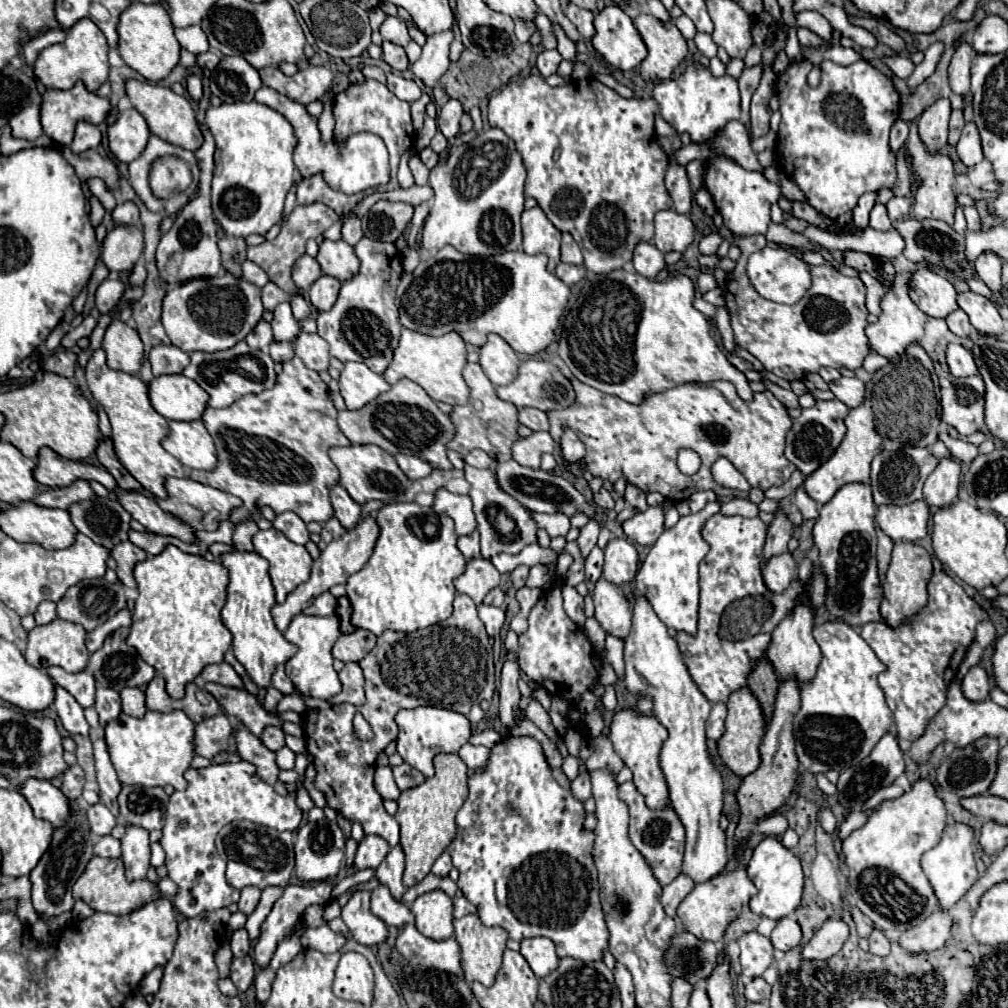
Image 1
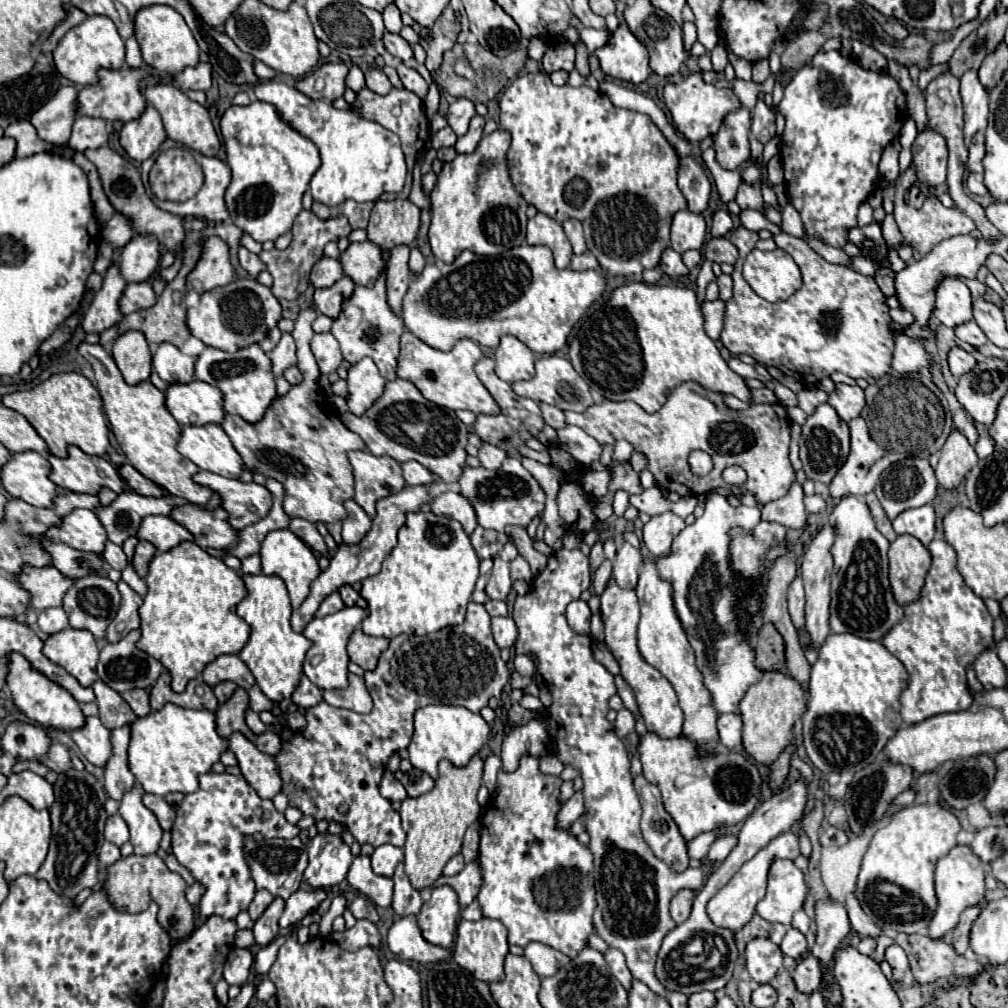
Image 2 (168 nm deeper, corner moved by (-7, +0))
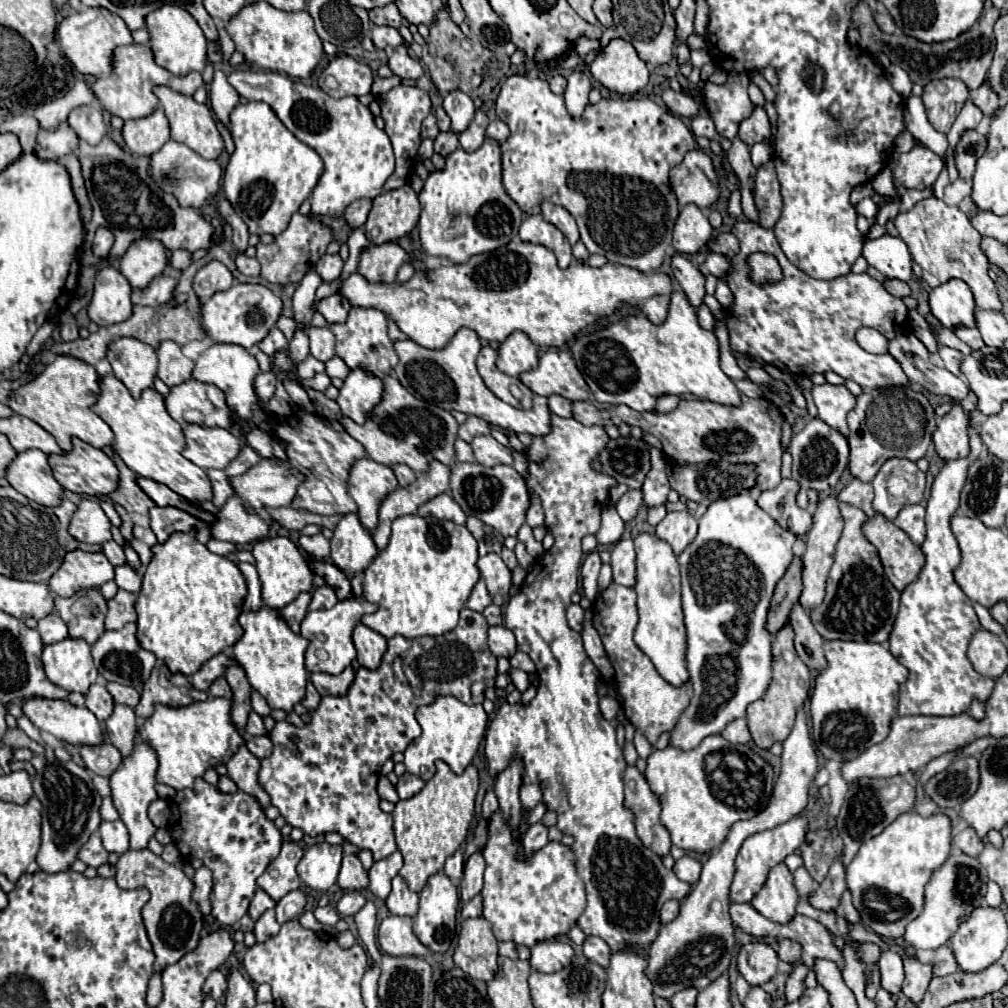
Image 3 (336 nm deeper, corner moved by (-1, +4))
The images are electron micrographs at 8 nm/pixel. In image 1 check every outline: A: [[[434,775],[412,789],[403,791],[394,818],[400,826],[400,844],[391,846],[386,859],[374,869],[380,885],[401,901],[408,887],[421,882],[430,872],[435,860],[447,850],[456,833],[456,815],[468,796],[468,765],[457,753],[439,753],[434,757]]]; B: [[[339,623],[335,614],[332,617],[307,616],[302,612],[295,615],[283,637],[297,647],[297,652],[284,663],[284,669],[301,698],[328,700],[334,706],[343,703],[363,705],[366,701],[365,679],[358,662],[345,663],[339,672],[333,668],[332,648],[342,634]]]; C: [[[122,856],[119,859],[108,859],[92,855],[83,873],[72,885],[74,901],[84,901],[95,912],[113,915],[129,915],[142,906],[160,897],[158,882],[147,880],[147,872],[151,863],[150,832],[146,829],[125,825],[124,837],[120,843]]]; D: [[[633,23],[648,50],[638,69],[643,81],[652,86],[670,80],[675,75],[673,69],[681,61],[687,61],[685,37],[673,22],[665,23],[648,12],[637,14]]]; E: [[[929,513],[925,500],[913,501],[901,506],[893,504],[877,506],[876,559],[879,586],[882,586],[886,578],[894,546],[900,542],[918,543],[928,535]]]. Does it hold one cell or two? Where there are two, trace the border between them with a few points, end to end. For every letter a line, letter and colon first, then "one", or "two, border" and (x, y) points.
A: two, border (400, 844), (404, 854), (401, 879), (405, 888)
B: two, border (338, 672), (337, 675), (341, 683), (341, 689), (329, 700)
C: two, border (121, 858), (125, 877), (128, 880), (133, 881), (146, 878)
D: one
E: two, border (876, 526), (886, 534), (896, 543)

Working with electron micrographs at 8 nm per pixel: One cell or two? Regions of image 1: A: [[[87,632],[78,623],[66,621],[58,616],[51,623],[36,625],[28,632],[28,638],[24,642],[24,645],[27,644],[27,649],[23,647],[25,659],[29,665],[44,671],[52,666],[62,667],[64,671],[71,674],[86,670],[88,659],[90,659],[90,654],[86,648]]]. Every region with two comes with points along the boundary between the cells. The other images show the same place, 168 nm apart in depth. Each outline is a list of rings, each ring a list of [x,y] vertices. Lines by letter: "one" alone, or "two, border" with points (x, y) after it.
A: one

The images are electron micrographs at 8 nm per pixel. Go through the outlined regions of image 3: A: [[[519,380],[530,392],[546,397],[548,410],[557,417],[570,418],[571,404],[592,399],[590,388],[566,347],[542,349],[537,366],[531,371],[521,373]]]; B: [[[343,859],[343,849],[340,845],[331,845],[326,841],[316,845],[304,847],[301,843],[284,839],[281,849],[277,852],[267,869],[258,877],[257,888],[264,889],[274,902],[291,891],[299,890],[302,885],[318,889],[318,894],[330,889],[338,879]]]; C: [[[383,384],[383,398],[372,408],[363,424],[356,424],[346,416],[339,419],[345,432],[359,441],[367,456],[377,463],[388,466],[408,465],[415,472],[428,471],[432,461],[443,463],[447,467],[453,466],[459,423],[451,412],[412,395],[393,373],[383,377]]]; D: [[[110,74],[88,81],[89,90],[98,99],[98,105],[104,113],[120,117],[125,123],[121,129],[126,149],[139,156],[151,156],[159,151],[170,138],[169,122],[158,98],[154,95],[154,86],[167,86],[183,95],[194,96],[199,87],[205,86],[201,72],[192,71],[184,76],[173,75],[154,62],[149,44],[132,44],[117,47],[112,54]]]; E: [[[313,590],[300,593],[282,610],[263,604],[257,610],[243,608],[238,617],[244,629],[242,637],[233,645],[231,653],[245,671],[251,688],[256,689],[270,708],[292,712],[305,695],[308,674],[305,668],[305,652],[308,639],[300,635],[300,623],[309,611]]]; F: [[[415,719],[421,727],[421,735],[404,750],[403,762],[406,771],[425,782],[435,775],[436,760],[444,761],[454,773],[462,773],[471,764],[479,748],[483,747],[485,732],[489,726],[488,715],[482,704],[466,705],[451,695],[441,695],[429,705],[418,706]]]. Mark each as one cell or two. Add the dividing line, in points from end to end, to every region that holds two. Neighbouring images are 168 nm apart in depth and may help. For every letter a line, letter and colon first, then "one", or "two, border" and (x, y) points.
A: two, border (547, 398), (551, 394), (560, 394), (571, 403)
B: two, border (305, 847), (301, 859), (295, 867), (295, 871), (302, 884)
C: one
D: two, border (158, 105), (151, 113), (139, 118), (128, 119), (125, 122)
E: two, border (280, 610), (279, 613), (285, 622), (299, 634)
F: one

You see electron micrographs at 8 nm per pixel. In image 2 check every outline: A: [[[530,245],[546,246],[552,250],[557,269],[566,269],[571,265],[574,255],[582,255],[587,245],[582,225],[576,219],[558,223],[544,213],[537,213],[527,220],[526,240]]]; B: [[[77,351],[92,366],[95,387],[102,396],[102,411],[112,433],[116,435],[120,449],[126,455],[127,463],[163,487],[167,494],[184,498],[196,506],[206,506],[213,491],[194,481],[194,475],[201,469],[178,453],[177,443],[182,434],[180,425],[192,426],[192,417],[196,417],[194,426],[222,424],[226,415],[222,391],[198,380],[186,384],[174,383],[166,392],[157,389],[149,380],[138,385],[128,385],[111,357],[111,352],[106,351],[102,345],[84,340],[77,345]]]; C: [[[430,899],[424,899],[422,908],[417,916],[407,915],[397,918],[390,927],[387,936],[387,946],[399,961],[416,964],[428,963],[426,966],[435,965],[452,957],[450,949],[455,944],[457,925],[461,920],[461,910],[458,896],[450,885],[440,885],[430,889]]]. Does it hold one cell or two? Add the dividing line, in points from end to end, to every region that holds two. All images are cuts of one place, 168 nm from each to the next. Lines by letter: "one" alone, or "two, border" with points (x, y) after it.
A: two, border (561, 223), (563, 233), (575, 254)
B: two, border (165, 392), (165, 407), (179, 425)
C: two, border (417, 916), (416, 923), (422, 936), (429, 942), (449, 950)

